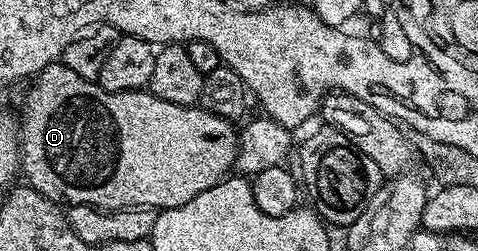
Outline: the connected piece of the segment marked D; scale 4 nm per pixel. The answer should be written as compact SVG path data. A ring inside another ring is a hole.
M64 63L48 65L42 73L37 74L29 94L25 97L25 114L20 114L19 124L21 127L21 173L27 180L28 188L34 189L39 195L43 195L49 201L71 205L90 205L92 209L112 211L114 209L134 209L140 205L152 207L158 211L179 207L187 203L187 199L195 199L207 187L215 187L215 183L225 180L230 176L231 170L237 164L237 138L238 130L234 122L223 119L219 115L207 112L197 105L176 105L167 103L167 99L159 99L154 93L148 91L134 91L132 93L109 93L97 84L96 81L88 81L75 71L71 71Z

